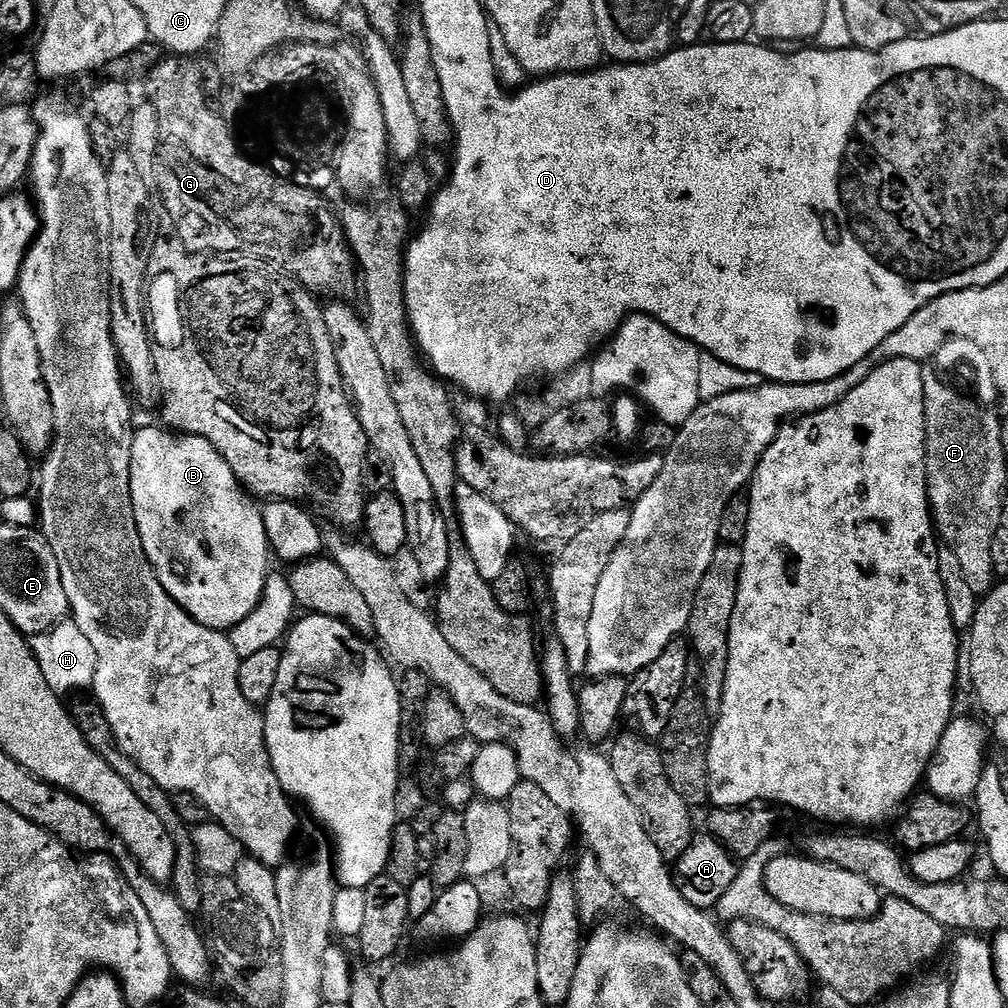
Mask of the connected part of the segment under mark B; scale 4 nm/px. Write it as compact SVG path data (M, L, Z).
M144 428L141 432L139 429L132 437L130 490L146 558L156 567L166 594L178 606L185 608L202 626L231 630L258 606L264 583L268 581L270 549L261 505L245 491L234 470L230 470L210 442L200 436L173 434L160 428Z

